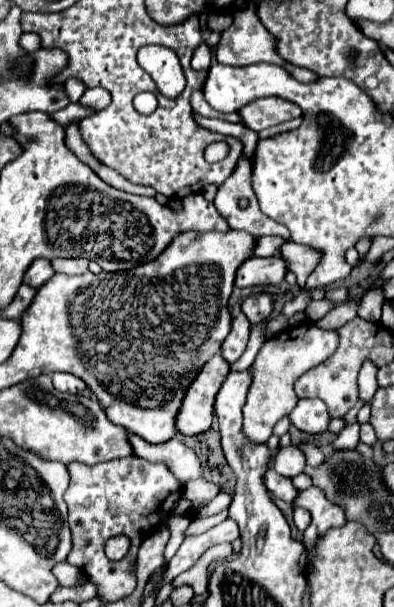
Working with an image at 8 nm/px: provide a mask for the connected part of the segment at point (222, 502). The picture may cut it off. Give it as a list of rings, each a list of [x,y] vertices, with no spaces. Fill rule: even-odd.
[[[218,493],[218,495],[208,503],[208,507],[204,509],[204,515],[202,515],[202,517],[208,517],[208,515],[218,513],[218,511],[222,511],[222,509],[228,509],[228,507],[230,507],[230,501],[232,501],[232,495],[230,495],[230,493]]]

